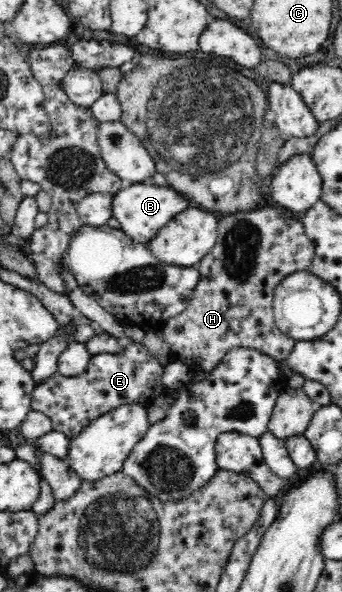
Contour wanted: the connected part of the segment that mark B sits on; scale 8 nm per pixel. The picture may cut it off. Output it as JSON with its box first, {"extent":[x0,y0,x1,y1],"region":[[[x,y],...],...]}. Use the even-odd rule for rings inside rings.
{"extent":[113,182,191,245],"region":[[[145,182],[128,183],[113,195],[113,217],[120,222],[121,229],[130,239],[147,245],[165,224],[190,207],[188,200],[191,202],[190,196],[171,186],[148,185]]]}

